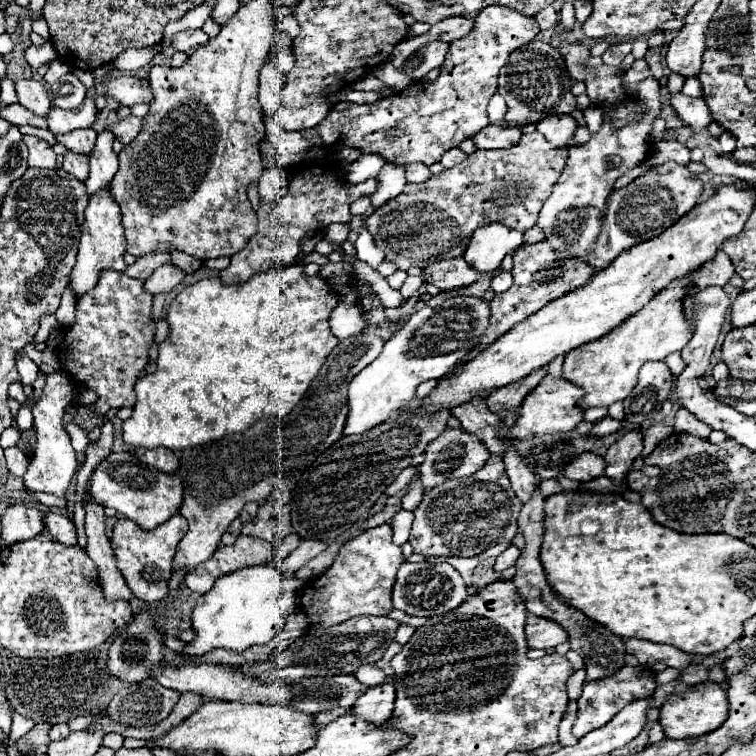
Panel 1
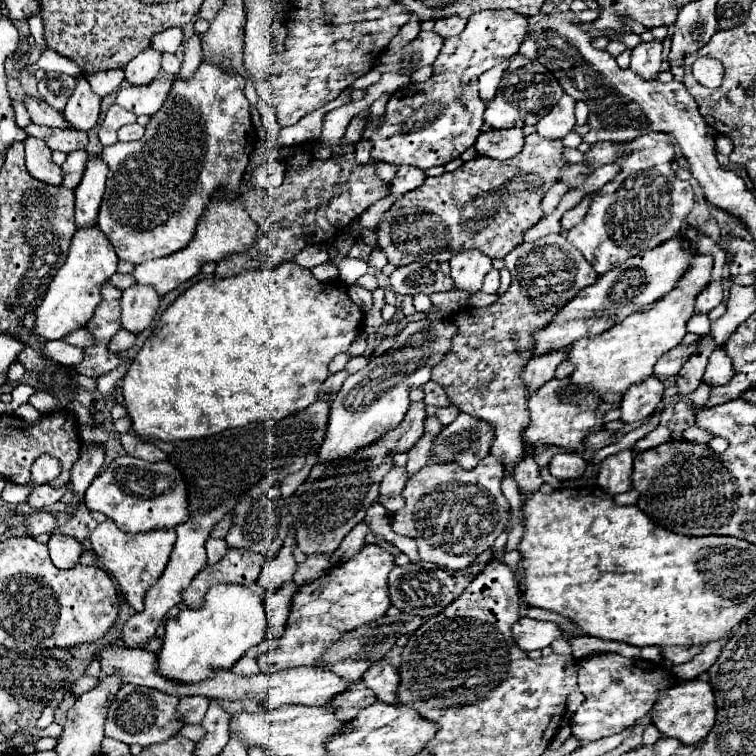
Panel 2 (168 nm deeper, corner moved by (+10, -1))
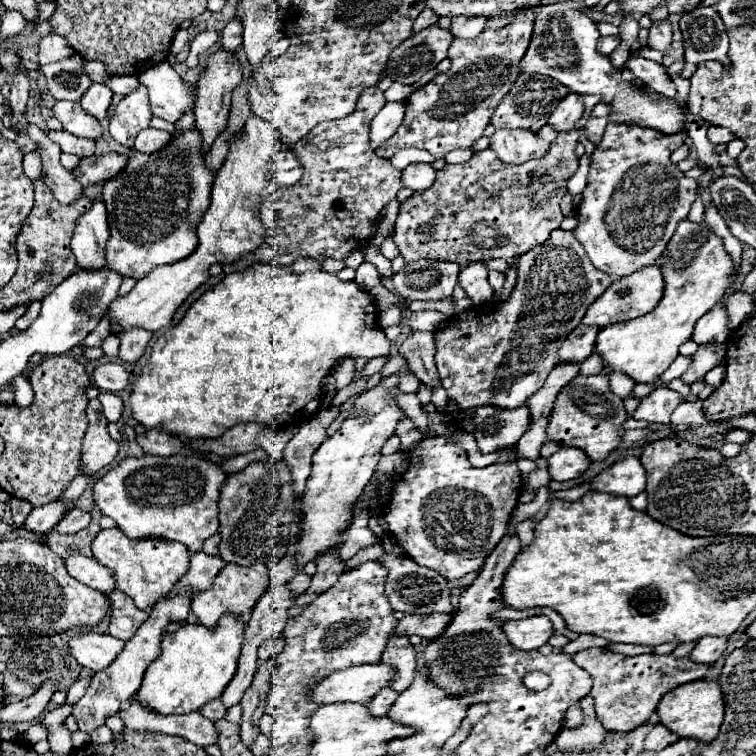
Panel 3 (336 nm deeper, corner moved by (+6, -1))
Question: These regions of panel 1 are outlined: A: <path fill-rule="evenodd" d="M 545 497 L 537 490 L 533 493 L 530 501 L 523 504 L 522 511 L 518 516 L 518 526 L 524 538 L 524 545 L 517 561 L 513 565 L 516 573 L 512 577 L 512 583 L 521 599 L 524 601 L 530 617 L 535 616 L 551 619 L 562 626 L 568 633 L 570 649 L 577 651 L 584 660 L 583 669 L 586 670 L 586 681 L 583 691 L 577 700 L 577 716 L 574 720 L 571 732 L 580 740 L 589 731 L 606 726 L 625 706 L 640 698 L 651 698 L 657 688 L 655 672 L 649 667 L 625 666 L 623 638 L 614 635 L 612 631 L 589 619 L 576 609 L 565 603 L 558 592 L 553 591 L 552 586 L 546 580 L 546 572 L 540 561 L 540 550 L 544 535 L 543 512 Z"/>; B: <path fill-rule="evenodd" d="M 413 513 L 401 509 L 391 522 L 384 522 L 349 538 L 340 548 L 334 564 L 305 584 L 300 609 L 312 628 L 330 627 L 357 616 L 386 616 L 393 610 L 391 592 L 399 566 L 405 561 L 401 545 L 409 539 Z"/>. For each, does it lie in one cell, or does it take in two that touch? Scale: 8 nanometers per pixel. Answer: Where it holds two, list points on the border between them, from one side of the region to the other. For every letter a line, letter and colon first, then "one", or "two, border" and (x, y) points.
A: two, border (625, 666), (621, 666), (605, 678), (586, 681)
B: two, border (391, 522), (391, 539), (399, 546)

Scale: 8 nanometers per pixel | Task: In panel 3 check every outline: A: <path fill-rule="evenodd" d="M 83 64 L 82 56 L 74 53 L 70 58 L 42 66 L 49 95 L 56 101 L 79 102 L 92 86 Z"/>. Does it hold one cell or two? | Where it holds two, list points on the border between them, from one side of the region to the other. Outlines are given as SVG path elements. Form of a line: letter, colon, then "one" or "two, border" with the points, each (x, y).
A: one

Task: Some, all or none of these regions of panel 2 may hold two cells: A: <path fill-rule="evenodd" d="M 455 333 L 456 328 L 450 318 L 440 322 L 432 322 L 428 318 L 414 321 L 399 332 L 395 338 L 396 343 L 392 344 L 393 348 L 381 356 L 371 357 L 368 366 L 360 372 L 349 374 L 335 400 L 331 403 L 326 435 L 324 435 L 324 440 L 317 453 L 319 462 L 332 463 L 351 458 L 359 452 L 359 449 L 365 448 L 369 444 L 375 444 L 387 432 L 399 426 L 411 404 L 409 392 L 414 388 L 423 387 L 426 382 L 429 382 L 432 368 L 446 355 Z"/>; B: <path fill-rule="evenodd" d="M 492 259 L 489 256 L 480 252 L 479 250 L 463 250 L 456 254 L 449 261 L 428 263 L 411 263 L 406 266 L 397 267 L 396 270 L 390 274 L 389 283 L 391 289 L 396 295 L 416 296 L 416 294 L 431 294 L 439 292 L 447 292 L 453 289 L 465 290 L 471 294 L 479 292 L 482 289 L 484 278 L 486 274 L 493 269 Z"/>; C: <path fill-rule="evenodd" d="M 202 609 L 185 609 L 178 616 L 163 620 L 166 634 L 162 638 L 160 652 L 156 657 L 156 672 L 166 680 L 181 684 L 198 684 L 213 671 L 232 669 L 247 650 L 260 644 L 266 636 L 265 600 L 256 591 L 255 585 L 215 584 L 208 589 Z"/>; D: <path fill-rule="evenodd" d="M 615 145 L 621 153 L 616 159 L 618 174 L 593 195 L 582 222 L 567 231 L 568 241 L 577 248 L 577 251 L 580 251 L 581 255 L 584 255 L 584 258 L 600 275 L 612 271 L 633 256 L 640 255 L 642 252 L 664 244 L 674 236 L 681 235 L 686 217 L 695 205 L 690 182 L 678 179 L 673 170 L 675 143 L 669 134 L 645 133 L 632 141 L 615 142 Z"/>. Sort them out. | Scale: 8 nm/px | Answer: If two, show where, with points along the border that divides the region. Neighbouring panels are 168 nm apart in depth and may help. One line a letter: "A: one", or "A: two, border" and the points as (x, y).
A: one
B: two, border (449, 261), (449, 276), (454, 288)
C: one
D: one

